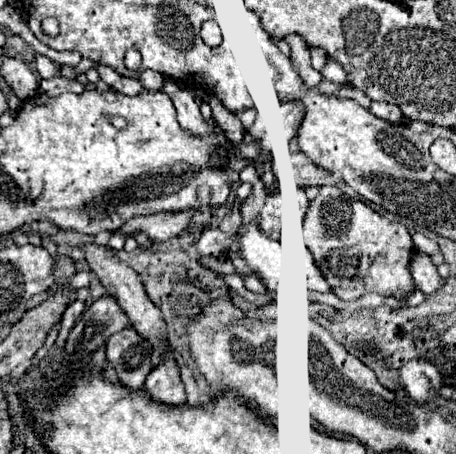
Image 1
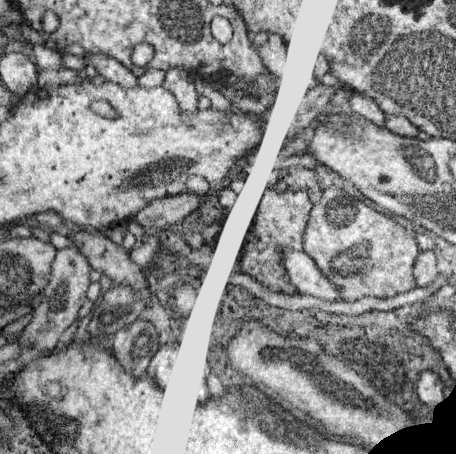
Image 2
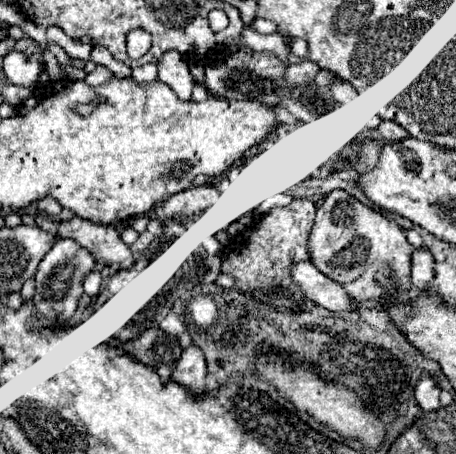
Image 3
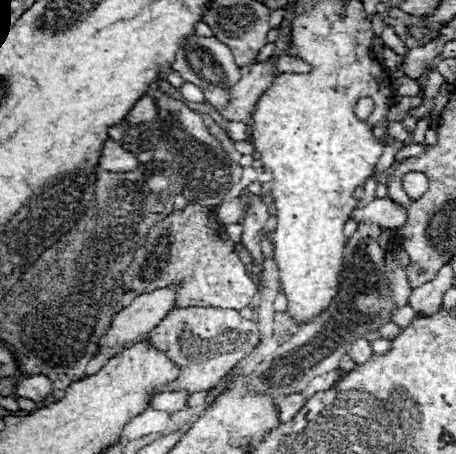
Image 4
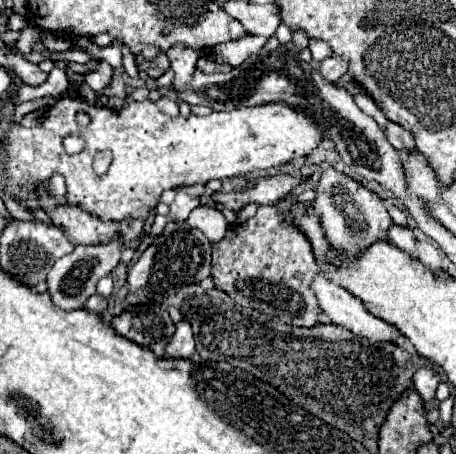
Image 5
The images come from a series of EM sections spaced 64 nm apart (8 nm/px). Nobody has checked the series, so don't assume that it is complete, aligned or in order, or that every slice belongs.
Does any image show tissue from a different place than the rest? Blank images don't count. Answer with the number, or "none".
none

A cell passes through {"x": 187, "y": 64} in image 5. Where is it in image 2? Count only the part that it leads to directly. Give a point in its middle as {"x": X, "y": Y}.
{"x": 179, "y": 80}

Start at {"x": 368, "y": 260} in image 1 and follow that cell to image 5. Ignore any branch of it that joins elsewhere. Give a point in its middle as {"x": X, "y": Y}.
{"x": 354, "y": 217}

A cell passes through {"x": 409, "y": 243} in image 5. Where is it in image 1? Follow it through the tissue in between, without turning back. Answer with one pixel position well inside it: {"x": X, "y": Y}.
{"x": 425, "y": 273}

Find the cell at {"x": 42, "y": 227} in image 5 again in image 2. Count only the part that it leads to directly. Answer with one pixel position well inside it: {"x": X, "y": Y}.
{"x": 18, "y": 269}

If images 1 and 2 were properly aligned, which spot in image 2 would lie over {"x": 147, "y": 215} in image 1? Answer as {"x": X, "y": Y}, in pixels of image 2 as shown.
{"x": 141, "y": 209}

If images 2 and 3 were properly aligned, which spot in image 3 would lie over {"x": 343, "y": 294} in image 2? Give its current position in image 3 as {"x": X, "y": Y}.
{"x": 338, "y": 295}

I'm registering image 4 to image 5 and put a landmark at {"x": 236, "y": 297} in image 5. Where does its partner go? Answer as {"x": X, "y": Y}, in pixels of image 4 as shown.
{"x": 158, "y": 221}

